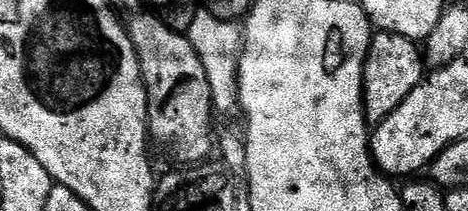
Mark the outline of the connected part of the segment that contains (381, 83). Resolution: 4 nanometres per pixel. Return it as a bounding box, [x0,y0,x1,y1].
[362,31,424,124]

